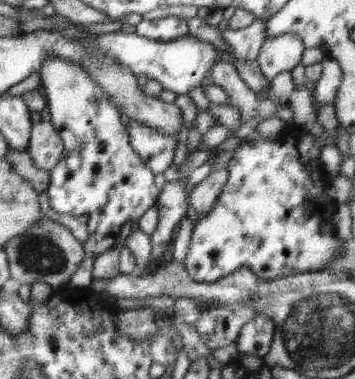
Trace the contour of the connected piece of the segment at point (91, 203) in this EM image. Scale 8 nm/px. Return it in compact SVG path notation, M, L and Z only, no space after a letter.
M49 57L40 71L40 89L45 97L45 105L50 112L50 121L62 136L63 157L58 165L49 171L49 186L45 197L49 206L56 213L67 213L69 216L88 215L88 240L83 244L85 256L76 272L67 281L65 286L87 288L91 286L95 259L116 243L116 235L126 221L140 219L146 209L156 203L158 189L154 185L154 173L143 162L143 158L129 143L129 135L122 121L121 113L102 91L99 83L82 66L68 63L61 57Z

